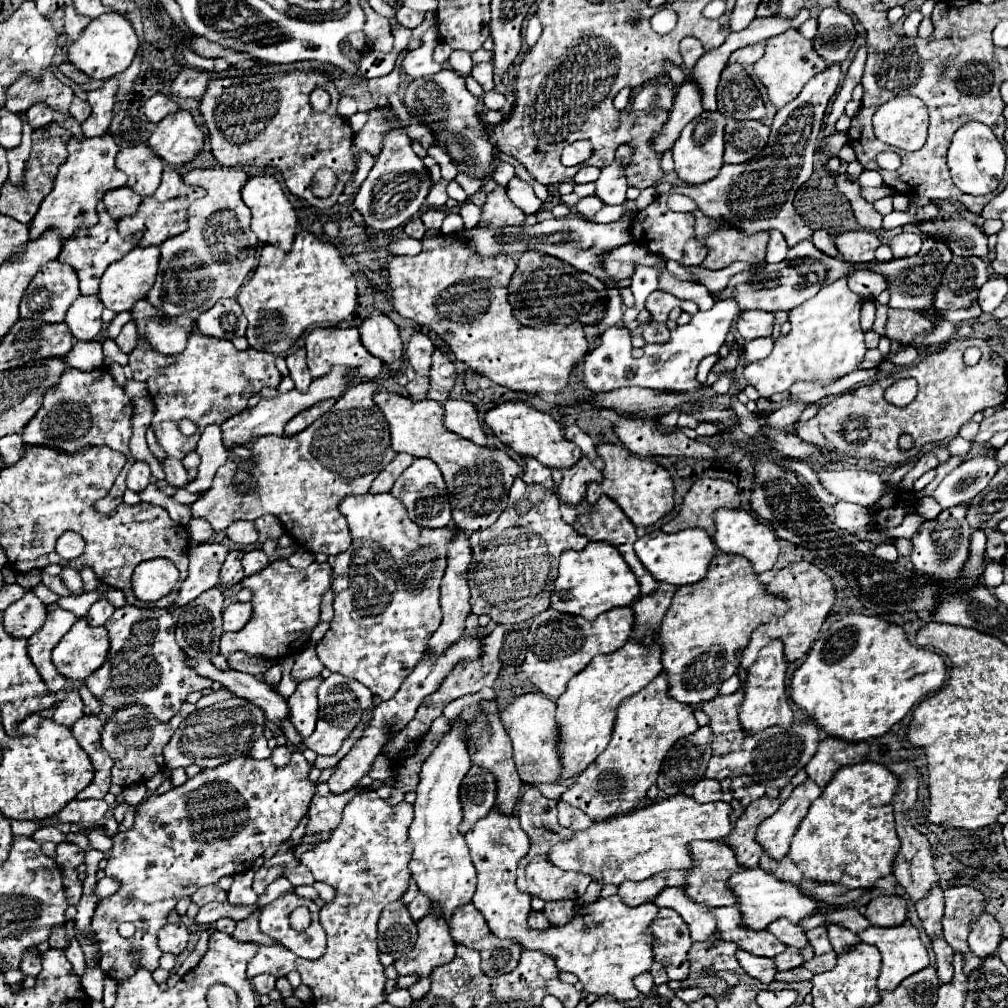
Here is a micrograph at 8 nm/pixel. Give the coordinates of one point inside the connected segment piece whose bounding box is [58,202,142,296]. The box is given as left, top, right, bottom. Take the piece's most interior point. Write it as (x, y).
(90, 253)

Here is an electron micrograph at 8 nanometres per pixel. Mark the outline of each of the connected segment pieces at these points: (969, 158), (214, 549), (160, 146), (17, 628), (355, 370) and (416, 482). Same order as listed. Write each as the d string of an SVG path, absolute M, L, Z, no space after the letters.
M968 122L964 124L956 134L948 150L948 168L952 174L954 184L972 196L982 196L988 192L994 192L1002 180L1004 174L1004 150L994 132L980 122Z
M190 542L188 578L180 586L174 608L186 606L190 600L198 598L198 594L202 594L204 590L210 590L218 584L220 566L226 560L226 554L228 554L228 550L222 548L220 544L202 542L202 544L194 546L194 542Z
M188 110L166 116L148 140L152 152L172 166L188 164L204 146L204 134Z
M26 592L24 598L4 612L4 630L10 636L14 634L14 638L30 638L44 626L46 612L46 606L36 598L36 594Z
M316 328L306 336L306 352L308 352L306 364L308 364L314 380L328 374L330 368L336 364L344 366L350 372L350 374L346 374L348 380L356 380L356 378L374 380L382 370L382 360L370 356L368 350L362 346L358 328L346 328L346 330L344 328Z
M416 458L414 464L402 472L402 478L392 488L392 496L396 496L408 510L410 518L422 528L442 528L452 520L452 508L446 492L446 484L440 468L426 458Z

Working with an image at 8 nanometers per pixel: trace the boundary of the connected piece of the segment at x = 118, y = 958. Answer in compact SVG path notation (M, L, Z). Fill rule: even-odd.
M294 750L290 762L280 768L274 766L272 760L242 756L218 768L202 770L184 786L170 788L162 796L152 794L144 804L140 804L140 808L136 810L134 826L126 832L118 832L116 836L112 836L114 846L108 852L110 858L106 874L118 878L122 886L116 894L102 898L92 916L92 930L100 944L100 967L106 976L114 980L124 980L136 972L136 962L130 962L130 948L132 956L140 956L138 968L154 972L162 956L157 942L158 930L166 924L168 912L176 906L180 898L192 896L202 886L216 884L222 876L234 876L250 870L254 860L262 856L268 846L272 846L274 842L278 846L290 838L292 830L306 814L310 798L314 796L314 784L308 780L310 768L312 766L298 750ZM122 922L132 922L136 926L136 934L132 938L122 938L118 934L118 926Z

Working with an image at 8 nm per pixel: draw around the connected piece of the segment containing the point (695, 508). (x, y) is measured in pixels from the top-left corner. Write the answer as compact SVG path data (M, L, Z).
M700 478L694 482L690 492L684 496L680 514L662 526L666 534L674 534L684 528L702 528L708 536L714 536L714 512L718 508L740 508L738 488L728 480Z

